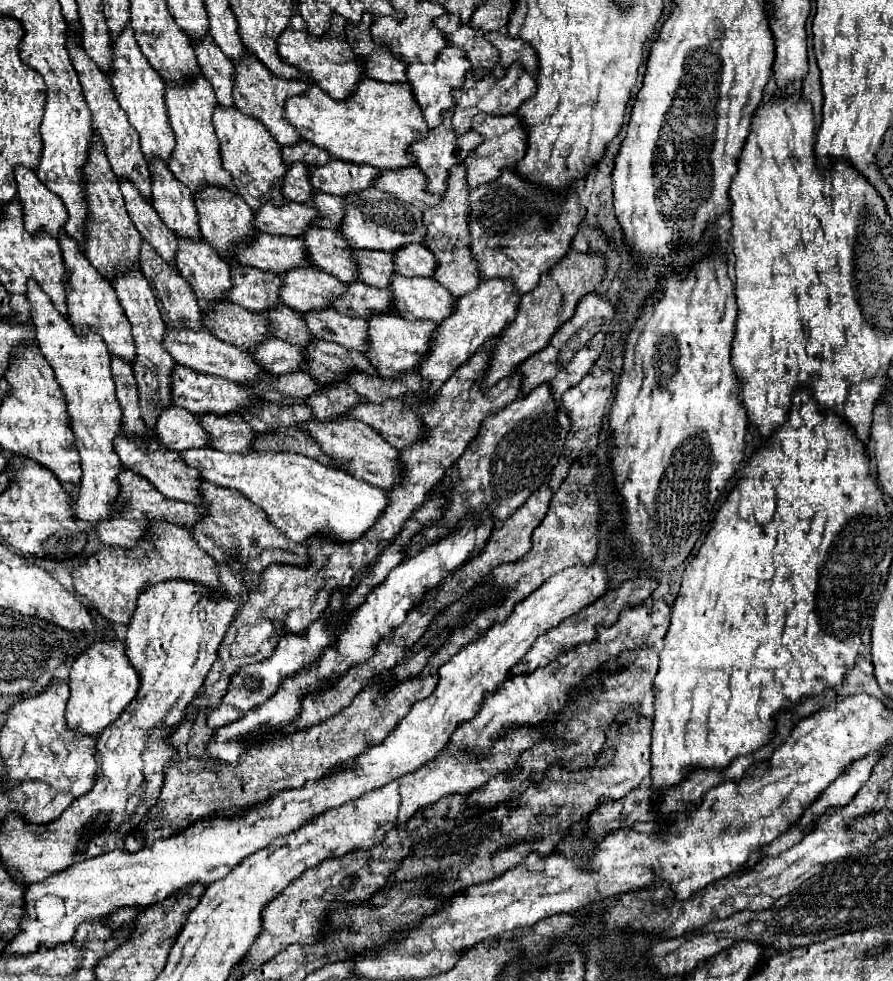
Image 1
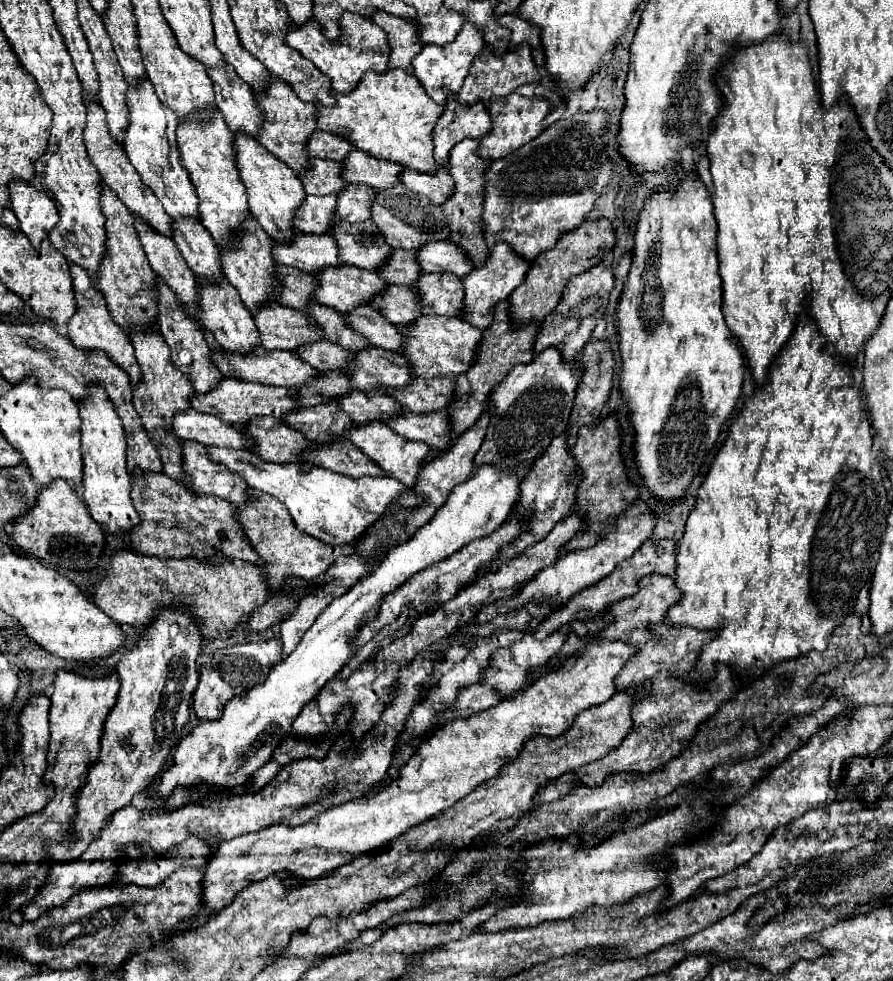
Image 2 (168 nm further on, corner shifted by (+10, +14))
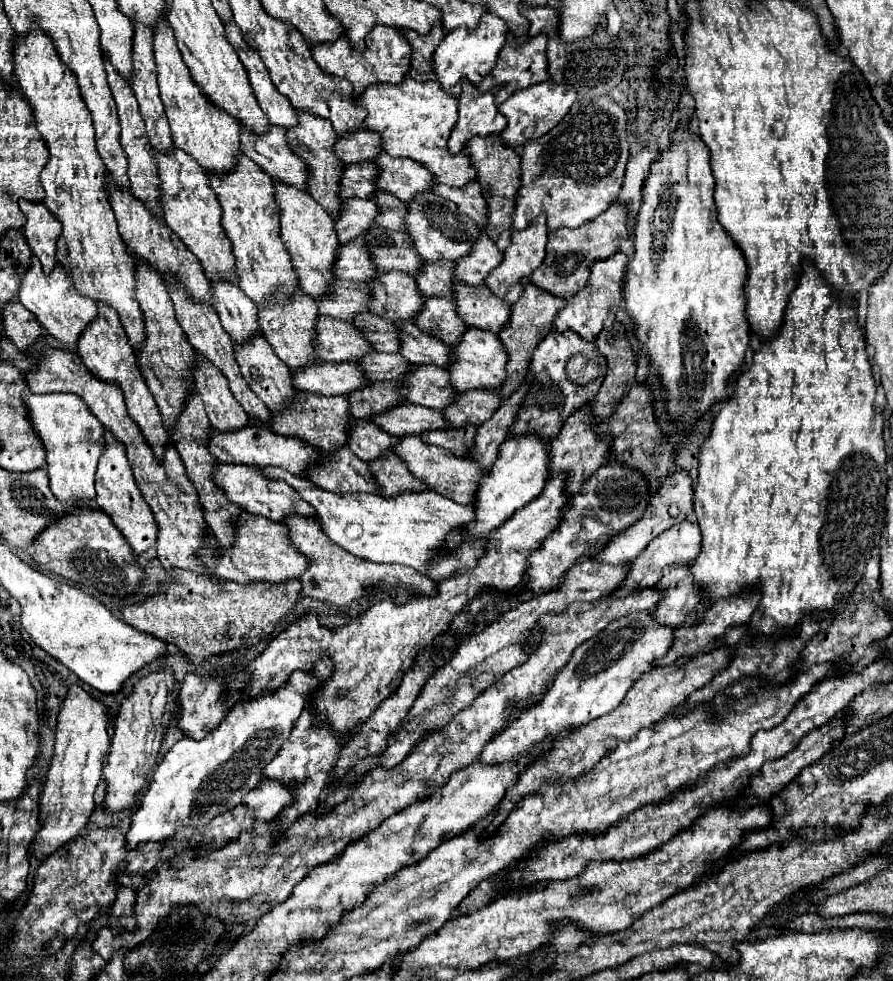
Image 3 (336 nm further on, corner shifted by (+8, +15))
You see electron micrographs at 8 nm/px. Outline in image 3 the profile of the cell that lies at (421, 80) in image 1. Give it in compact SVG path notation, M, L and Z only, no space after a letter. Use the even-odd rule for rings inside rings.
M484 13L478 29L474 29L474 31L466 31L462 27L450 31L434 53L434 69L436 69L438 81L446 81L446 85L442 85L442 87L448 93L458 97L462 93L460 91L462 89L462 79L468 79L472 83L474 81L480 83L494 69L494 65L498 61L498 53L506 43L506 33L508 33L506 21L502 21L494 13Z

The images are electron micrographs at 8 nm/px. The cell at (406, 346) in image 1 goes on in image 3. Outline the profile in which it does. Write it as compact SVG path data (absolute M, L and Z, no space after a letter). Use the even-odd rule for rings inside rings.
M468 329L462 335L462 341L454 347L456 361L448 367L452 375L452 385L456 391L470 391L470 389L498 389L506 381L506 349L502 349L502 341L492 331L482 329Z

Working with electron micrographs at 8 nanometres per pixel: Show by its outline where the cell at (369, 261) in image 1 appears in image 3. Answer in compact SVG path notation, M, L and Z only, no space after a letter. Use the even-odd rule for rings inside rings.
M426 261L422 273L416 277L418 289L426 297L454 299L454 263L452 261Z

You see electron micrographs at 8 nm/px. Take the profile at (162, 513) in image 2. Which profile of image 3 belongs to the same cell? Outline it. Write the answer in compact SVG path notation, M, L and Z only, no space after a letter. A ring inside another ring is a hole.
M242 513L236 525L236 539L230 549L224 547L208 547L200 551L202 563L218 577L234 583L250 583L250 581L266 581L266 583L282 583L288 579L298 579L302 575L302 569L308 567L310 561L286 541L286 525L274 523L266 517L258 517L252 513ZM216 551L222 551L220 559L214 557Z

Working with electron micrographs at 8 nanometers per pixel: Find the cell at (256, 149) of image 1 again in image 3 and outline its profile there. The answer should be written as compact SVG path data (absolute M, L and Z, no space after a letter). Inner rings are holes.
M274 181L274 187L276 187L276 203L280 207L280 223L282 223L280 235L292 255L294 269L300 277L304 293L318 301L328 293L328 287L336 281L332 267L334 267L334 261L338 259L340 241L338 241L338 235L334 233L334 221L322 209L322 205L318 205L310 197L310 193L288 187L280 181Z

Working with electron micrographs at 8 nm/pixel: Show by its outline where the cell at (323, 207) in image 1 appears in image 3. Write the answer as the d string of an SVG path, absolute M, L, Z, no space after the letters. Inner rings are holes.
M376 191L376 205L380 205L380 217L376 219L378 225L394 231L406 231L404 215L406 215L406 203L400 201L398 197L386 193L386 191Z

